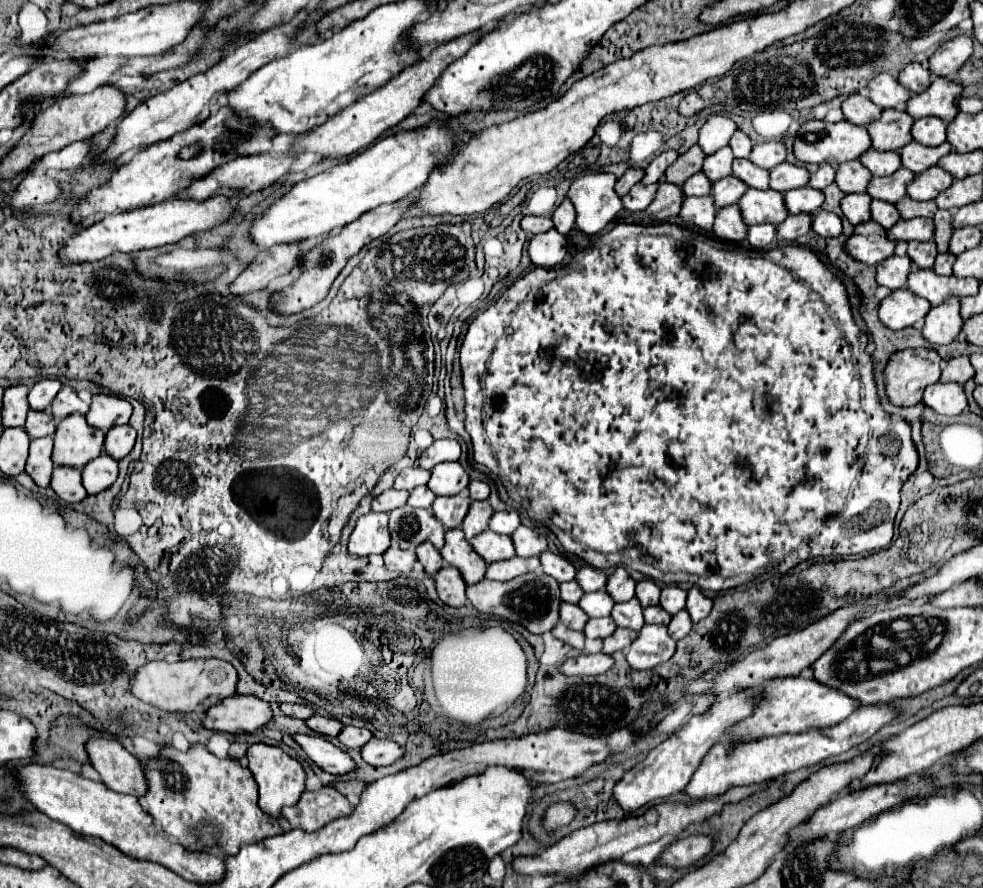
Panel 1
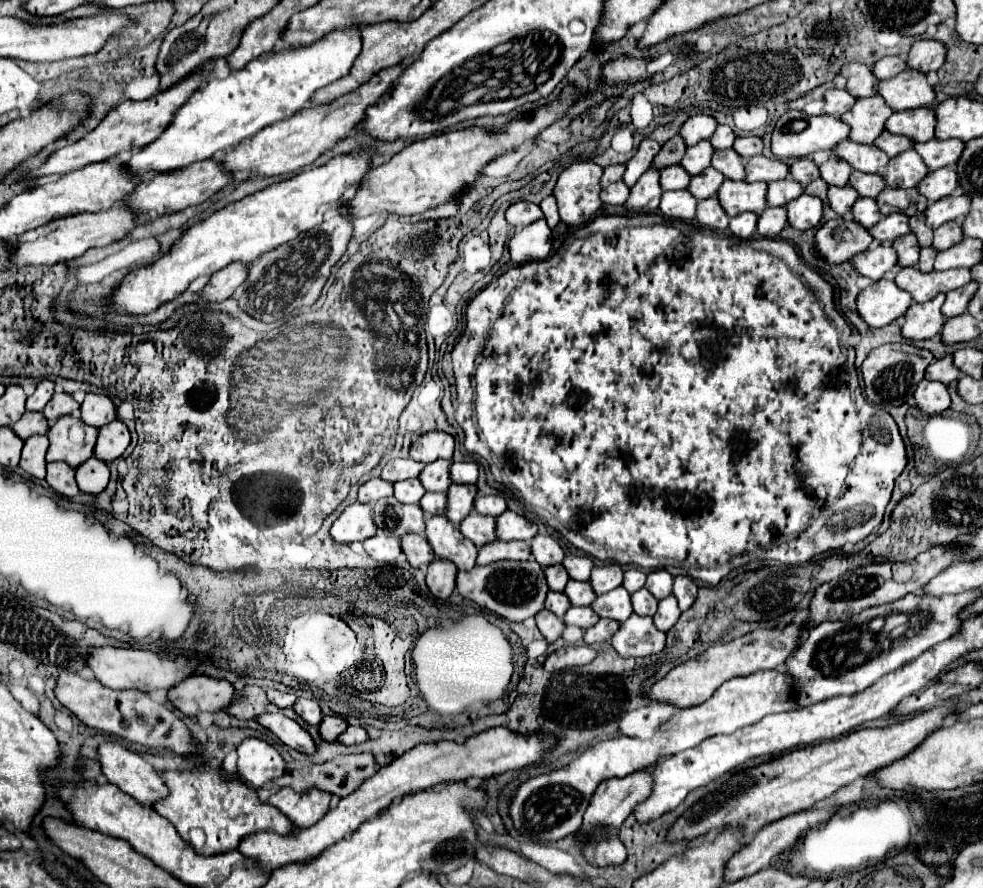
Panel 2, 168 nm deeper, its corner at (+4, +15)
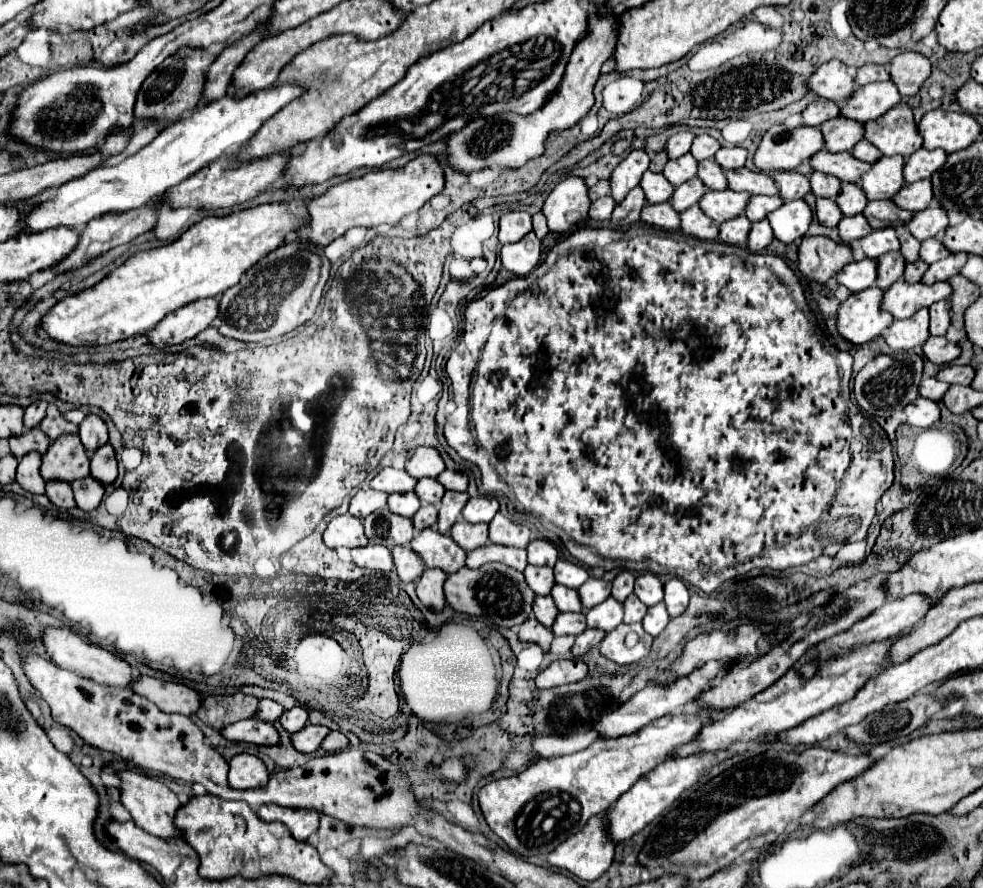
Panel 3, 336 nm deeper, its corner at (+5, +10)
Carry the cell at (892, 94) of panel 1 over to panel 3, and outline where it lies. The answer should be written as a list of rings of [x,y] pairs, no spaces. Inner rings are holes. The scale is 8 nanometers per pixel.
[[[833,59],[833,61],[823,63],[805,81],[805,85],[817,97],[823,97],[823,99],[839,103],[839,101],[843,101],[843,97],[847,97],[847,93],[851,93],[853,77],[847,73],[847,67],[841,61]]]

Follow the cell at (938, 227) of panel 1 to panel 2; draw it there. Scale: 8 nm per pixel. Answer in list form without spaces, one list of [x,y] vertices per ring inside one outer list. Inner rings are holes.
[[[920,214],[920,216],[912,216],[912,218],[910,218],[910,228],[912,228],[912,232],[918,236],[920,246],[932,246],[934,230],[926,224],[924,214]]]

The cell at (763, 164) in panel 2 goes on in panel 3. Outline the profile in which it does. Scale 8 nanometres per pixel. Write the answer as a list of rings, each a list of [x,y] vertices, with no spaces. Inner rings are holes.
[[[745,167],[727,171],[727,187],[731,191],[745,191],[751,195],[775,195],[775,183],[767,173],[749,171]]]

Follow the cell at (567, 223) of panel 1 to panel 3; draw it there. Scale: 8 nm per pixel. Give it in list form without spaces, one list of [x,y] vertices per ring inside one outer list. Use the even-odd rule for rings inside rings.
[[[535,213],[535,215],[531,217],[531,223],[533,223],[533,233],[535,233],[539,239],[543,239],[543,237],[549,233],[549,229],[547,229],[547,219],[543,217],[543,213]]]

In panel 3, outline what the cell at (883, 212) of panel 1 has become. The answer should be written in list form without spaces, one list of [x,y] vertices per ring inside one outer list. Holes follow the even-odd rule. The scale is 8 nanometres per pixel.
[[[863,215],[843,217],[841,223],[837,225],[837,229],[839,229],[839,239],[843,243],[851,243],[855,239],[861,239],[861,237],[865,237],[871,231],[871,227],[867,225],[867,219]]]

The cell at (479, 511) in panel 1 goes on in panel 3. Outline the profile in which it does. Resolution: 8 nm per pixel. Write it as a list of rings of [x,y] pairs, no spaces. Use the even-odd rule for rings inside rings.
[[[445,491],[441,507],[439,507],[439,533],[449,533],[457,517],[461,515],[461,509],[469,501],[469,493],[457,493],[457,491]]]

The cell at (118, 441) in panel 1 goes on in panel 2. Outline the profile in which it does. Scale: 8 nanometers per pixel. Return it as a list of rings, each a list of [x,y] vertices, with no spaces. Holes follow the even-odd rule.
[[[114,420],[110,424],[104,424],[104,428],[100,428],[94,454],[104,462],[112,462],[124,454],[128,444],[130,444],[130,432],[126,424],[122,420]]]

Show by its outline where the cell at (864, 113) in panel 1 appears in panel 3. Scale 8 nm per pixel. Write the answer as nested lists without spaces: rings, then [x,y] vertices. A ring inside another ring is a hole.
[[[817,99],[811,105],[807,105],[807,109],[801,115],[803,115],[803,125],[819,127],[823,121],[839,117],[839,107],[833,101],[819,101]]]

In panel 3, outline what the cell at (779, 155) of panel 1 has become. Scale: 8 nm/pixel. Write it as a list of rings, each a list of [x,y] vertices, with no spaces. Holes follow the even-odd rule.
[[[731,147],[731,149],[719,149],[713,157],[725,171],[729,169],[739,169],[743,167],[745,159],[747,159],[747,151],[741,147]]]

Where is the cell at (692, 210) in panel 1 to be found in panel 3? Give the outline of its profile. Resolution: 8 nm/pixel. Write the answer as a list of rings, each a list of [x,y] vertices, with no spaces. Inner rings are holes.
[[[671,203],[645,205],[641,209],[641,221],[651,227],[661,227],[667,231],[679,229],[679,213],[675,213],[675,209],[671,209]]]

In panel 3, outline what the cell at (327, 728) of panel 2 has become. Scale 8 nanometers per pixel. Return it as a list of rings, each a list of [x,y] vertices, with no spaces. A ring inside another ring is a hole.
[[[307,723],[301,731],[291,733],[291,745],[299,753],[313,753],[313,751],[319,749],[319,745],[321,745],[321,741],[327,733],[329,733],[327,727]]]

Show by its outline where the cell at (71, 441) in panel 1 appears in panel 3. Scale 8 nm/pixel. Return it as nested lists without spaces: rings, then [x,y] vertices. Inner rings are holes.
[[[79,435],[61,437],[53,441],[49,451],[43,455],[41,477],[45,481],[67,481],[73,483],[89,475],[89,455],[79,445]]]

